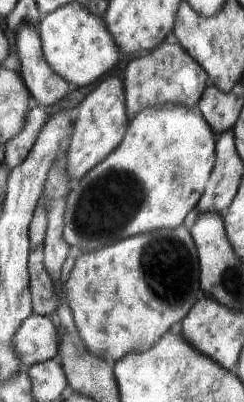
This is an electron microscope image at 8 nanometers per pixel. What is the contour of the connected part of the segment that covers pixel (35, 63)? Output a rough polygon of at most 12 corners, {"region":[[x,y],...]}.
{"region":[[37,25],[16,33],[19,72],[36,104],[48,111],[70,84],[45,59]]}

